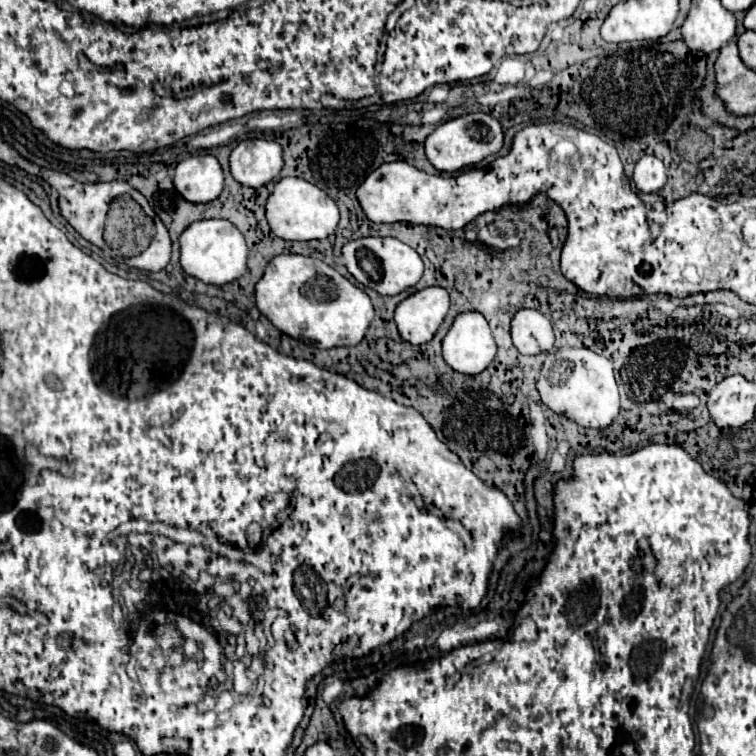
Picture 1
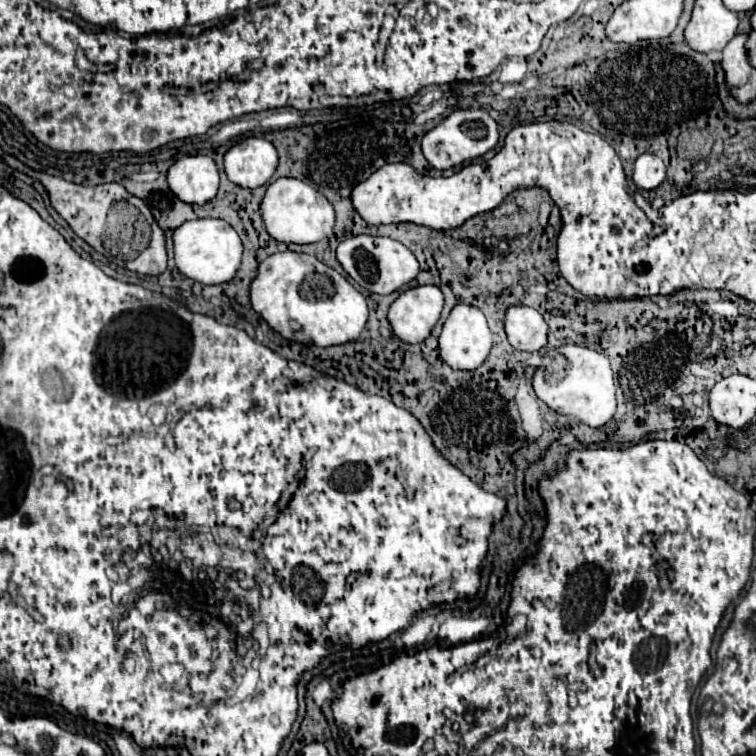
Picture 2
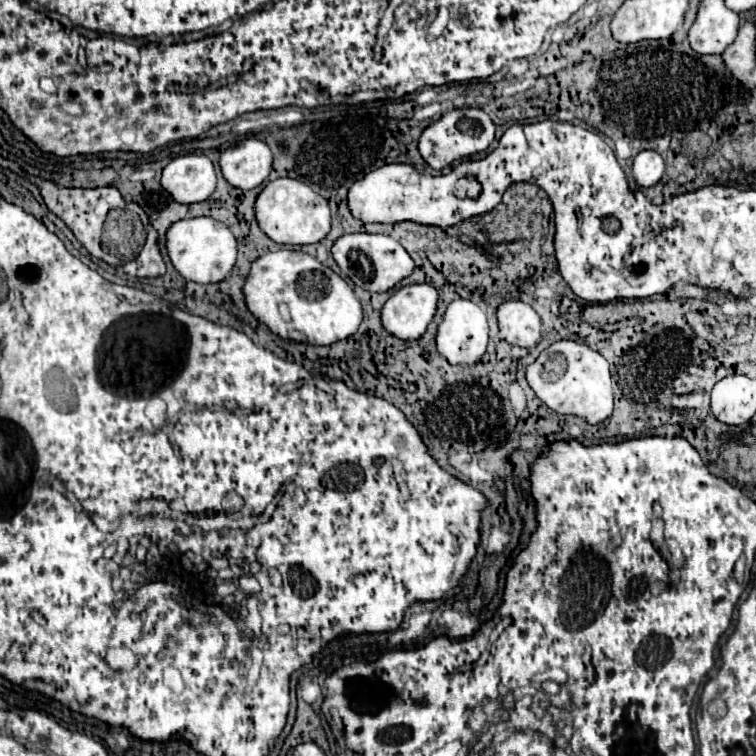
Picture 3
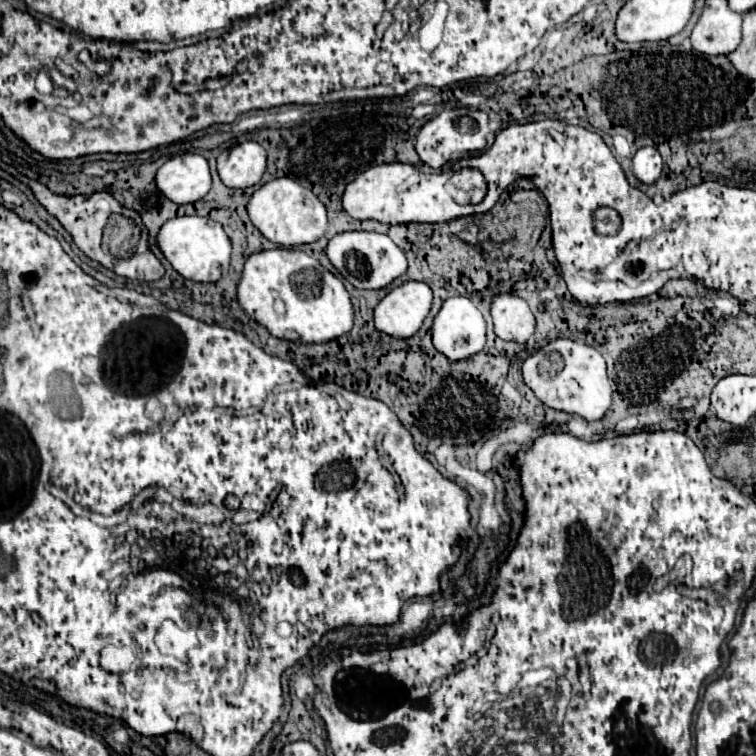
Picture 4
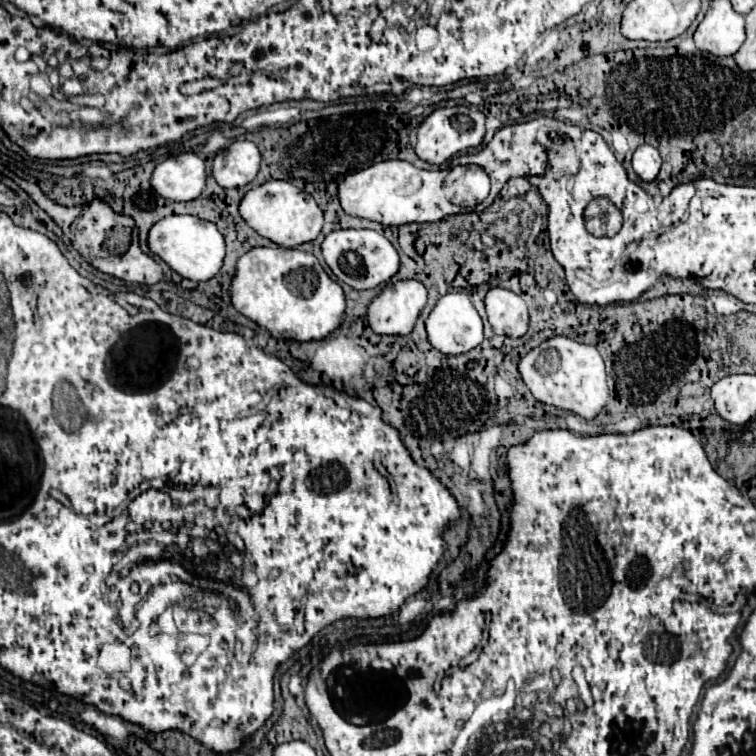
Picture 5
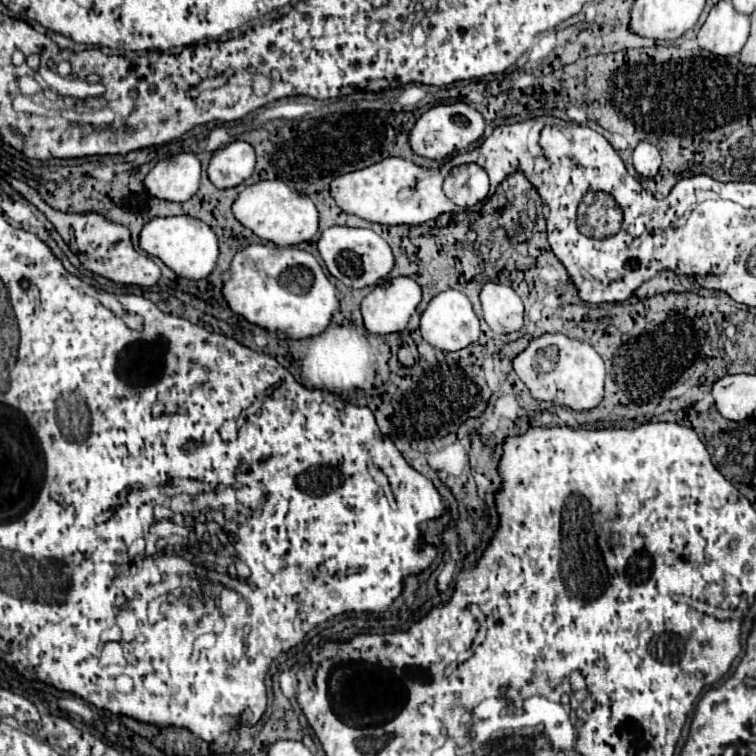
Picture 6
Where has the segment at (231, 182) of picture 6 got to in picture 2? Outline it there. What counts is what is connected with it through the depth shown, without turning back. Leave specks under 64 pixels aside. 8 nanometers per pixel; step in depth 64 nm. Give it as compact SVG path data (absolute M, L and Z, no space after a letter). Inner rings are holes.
M246 138L234 144L224 156L224 170L230 182L240 188L264 186L278 164L276 148L264 138Z

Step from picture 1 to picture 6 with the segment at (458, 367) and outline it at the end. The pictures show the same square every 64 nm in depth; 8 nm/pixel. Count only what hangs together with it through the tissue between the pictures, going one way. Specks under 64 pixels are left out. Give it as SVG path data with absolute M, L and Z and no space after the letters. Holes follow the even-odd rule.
M444 290L440 294L436 294L426 310L422 312L420 316L420 332L422 332L422 338L434 346L434 348L440 348L440 350L460 350L460 348L466 348L470 346L472 342L478 340L478 334L480 334L480 322L472 310L472 304L470 300L466 298L464 292L460 290Z

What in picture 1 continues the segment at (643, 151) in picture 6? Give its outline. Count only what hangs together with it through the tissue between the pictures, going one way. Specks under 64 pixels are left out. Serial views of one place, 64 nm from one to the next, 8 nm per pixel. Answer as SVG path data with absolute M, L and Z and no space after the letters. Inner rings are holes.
M646 154L636 162L632 180L640 192L658 192L666 184L666 166L660 158Z

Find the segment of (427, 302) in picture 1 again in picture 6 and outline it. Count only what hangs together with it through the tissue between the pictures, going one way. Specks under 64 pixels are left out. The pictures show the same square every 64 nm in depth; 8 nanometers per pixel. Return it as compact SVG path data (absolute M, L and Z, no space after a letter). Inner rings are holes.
M392 278L390 282L374 286L360 304L366 330L372 334L404 330L420 300L422 288L412 278Z

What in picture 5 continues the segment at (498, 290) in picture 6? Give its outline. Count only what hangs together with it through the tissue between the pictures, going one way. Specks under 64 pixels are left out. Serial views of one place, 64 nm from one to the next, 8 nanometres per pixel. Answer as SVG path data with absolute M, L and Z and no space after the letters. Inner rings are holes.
M490 288L484 298L488 322L494 334L518 338L528 330L528 310L524 300L506 288Z

